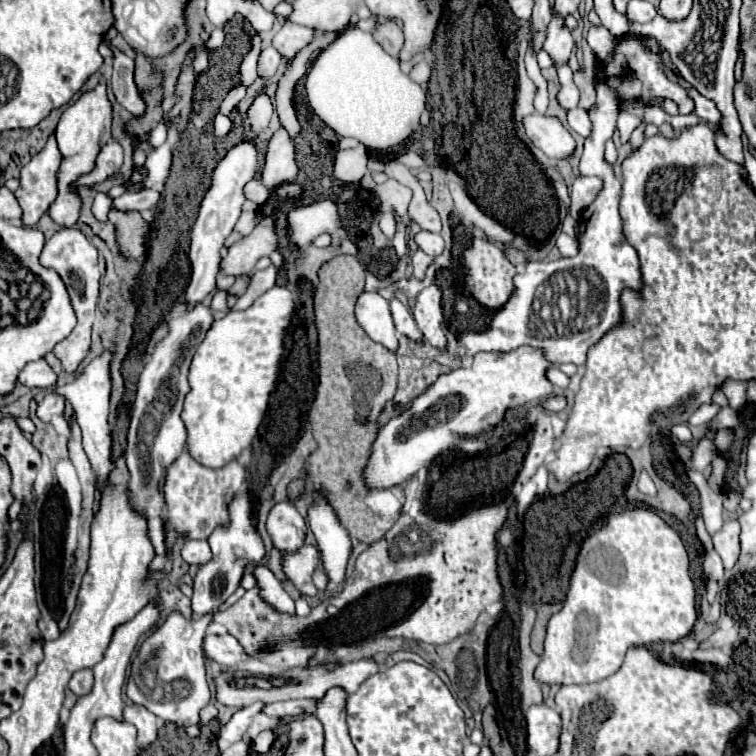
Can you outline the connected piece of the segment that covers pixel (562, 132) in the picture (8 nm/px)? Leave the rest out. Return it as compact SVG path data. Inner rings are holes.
M531 114L523 120L531 142L551 160L569 160L575 152L575 140L557 116Z

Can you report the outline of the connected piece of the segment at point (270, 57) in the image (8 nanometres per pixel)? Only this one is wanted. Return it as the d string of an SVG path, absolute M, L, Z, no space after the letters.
M273 46L265 48L259 56L259 68L257 68L259 76L261 78L271 78L277 72L279 66L281 66L281 54Z

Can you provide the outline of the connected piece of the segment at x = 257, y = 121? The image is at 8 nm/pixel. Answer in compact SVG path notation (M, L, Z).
M265 94L257 96L253 106L247 110L247 116L249 116L249 124L255 132L263 130L269 124L271 116L273 116L273 100Z

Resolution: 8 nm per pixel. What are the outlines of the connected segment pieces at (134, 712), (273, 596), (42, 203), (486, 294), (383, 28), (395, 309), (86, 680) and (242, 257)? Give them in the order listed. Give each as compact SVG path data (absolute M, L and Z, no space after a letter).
M129 704L129 706L125 706L123 716L127 722L131 722L137 728L139 742L143 748L151 746L157 740L157 716L151 714L147 708Z
M257 566L255 572L257 576L257 582L259 582L259 588L261 588L261 596L271 604L275 606L279 612L295 612L295 606L293 606L293 600L291 596L283 590L281 582L273 576L273 572L265 566Z
M55 134L45 148L21 168L21 186L15 192L23 208L23 224L35 226L57 198L57 172L63 156L59 154Z
M473 238L473 244L463 252L463 266L467 272L465 278L465 292L469 292L479 304L497 310L507 304L507 300L513 296L515 286L513 286L513 276L517 274L515 266L505 258L503 250L493 244L485 242L481 238Z
M395 20L377 24L373 30L373 38L379 42L379 46L383 46L383 50L387 50L387 54L397 58L401 46L403 46L403 32Z
M397 298L391 300L391 314L393 314L393 322L395 322L395 328L401 336L409 338L411 342L417 342L417 344L423 344L423 334L419 332L411 312L405 308L405 304L401 304Z
M79 670L79 672L73 674L73 678L69 682L69 690L75 696L89 694L91 692L91 686L93 686L93 670Z
M277 210L261 216L255 230L243 236L241 240L237 240L229 248L229 254L223 260L221 272L231 276L251 272L259 258L269 256L273 250L279 250L279 238L275 232L275 216L277 216Z

